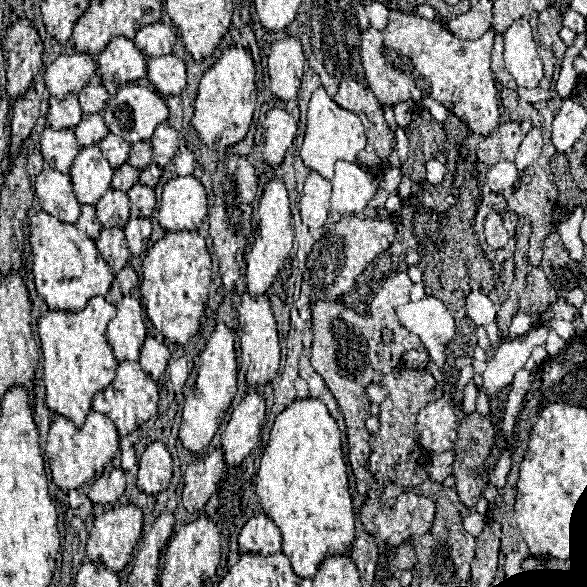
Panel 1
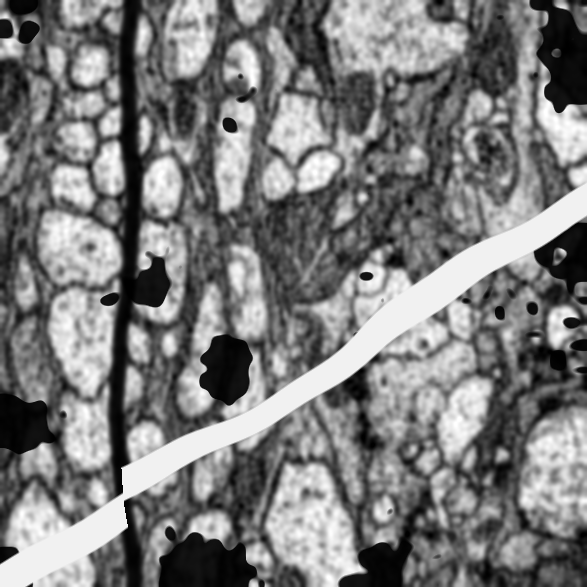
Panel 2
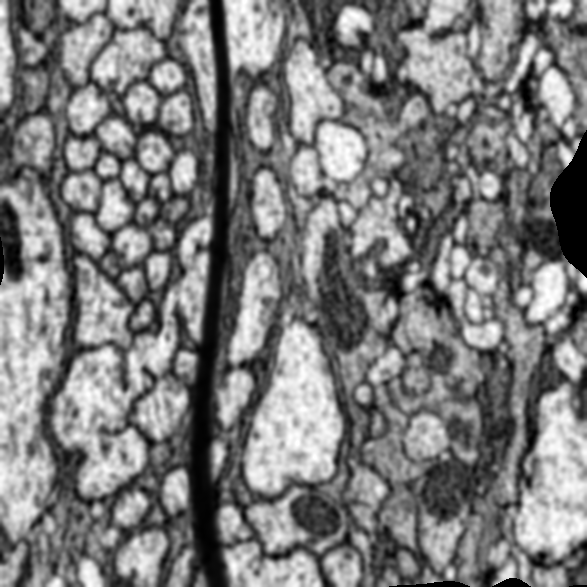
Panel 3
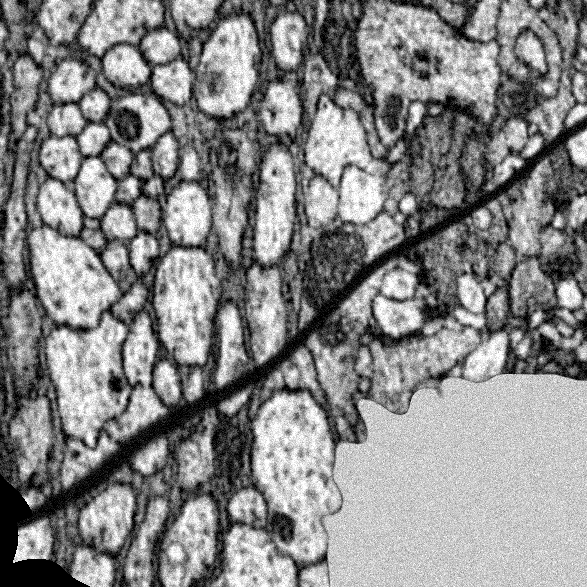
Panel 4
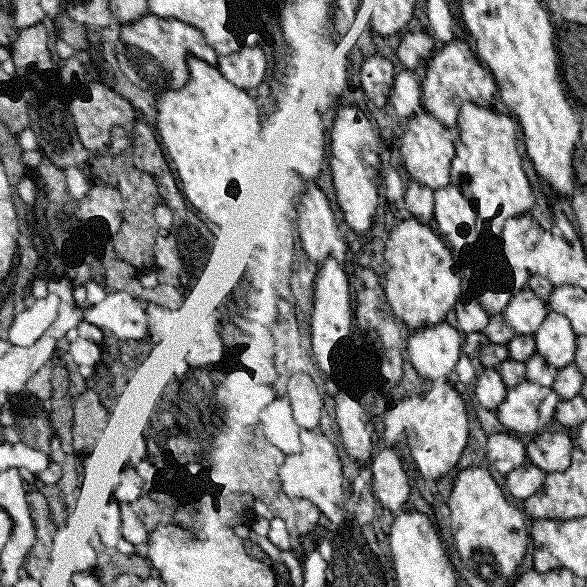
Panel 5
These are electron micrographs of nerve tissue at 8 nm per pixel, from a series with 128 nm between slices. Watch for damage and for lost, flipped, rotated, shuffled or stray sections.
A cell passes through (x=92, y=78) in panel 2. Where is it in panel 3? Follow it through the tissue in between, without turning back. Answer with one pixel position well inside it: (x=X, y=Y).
(x=89, y=106)

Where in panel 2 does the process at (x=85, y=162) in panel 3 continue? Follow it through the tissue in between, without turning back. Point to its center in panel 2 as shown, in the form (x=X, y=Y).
(x=80, y=104)

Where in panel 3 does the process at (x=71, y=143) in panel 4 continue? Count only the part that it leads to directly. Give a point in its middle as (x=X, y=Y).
(x=81, y=189)

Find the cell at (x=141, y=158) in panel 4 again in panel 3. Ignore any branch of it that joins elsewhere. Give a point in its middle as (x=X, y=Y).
(x=160, y=187)

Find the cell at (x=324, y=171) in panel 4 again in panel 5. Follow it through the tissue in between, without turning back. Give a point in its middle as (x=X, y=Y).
(x=316, y=474)

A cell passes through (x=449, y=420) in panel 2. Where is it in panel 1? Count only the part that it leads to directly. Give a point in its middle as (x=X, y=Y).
(x=512, y=357)

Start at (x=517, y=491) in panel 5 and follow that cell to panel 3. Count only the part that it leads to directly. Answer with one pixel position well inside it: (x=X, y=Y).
(x=169, y=76)

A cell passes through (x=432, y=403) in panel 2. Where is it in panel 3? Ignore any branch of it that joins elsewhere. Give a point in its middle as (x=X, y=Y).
(x=426, y=438)

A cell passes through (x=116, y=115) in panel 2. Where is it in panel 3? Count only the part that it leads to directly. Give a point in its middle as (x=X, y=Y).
(x=109, y=166)

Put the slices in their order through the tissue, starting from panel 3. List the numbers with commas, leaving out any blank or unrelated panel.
3, 5, 1, 4, 2

